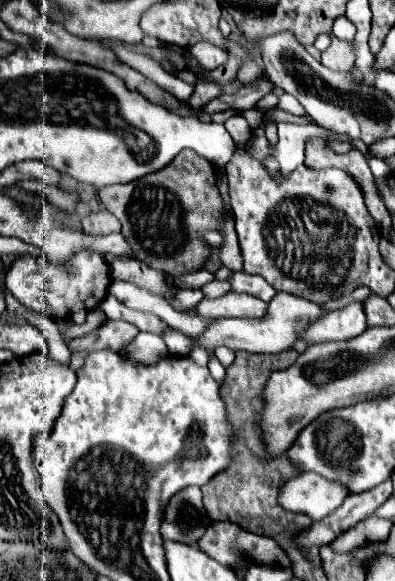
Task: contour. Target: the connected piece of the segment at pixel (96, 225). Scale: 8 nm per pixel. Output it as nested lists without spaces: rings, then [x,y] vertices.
[[[98,211],[82,219],[82,229],[84,233],[90,233],[90,235],[106,235],[106,233],[118,233],[120,223],[108,211]]]

